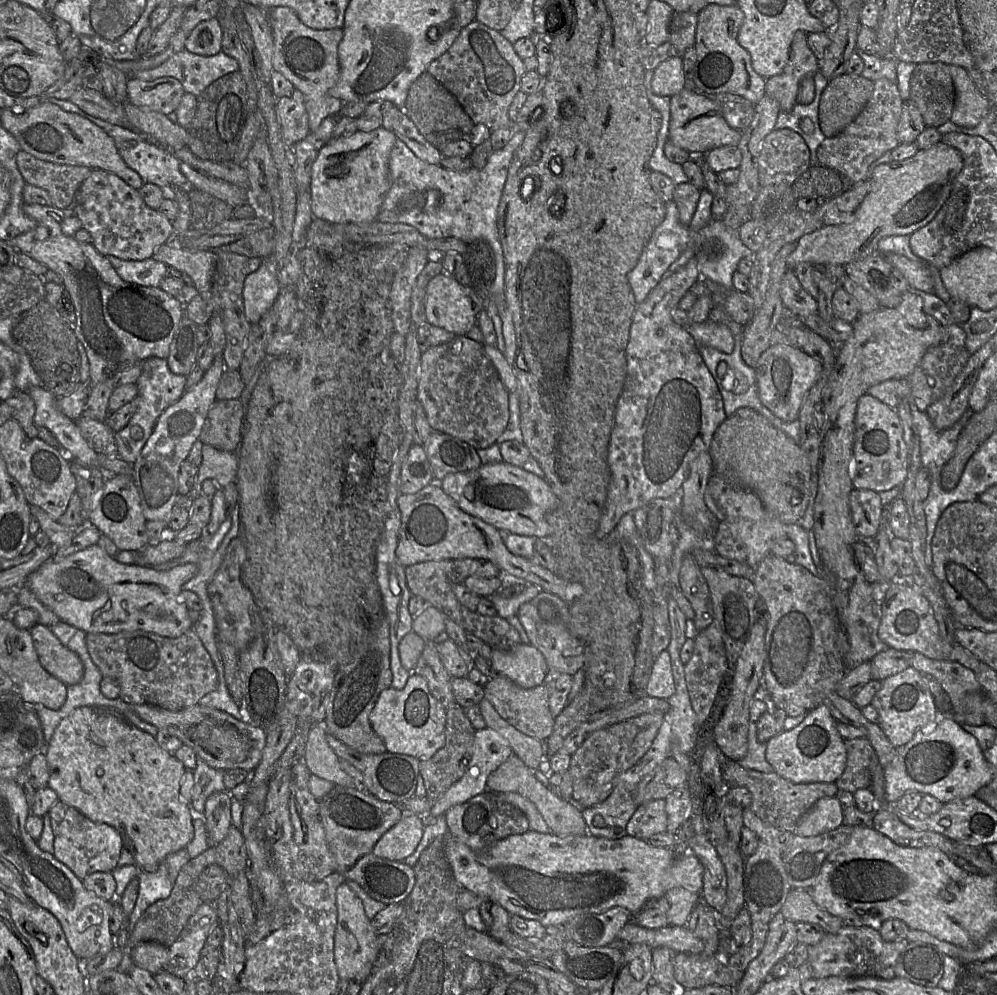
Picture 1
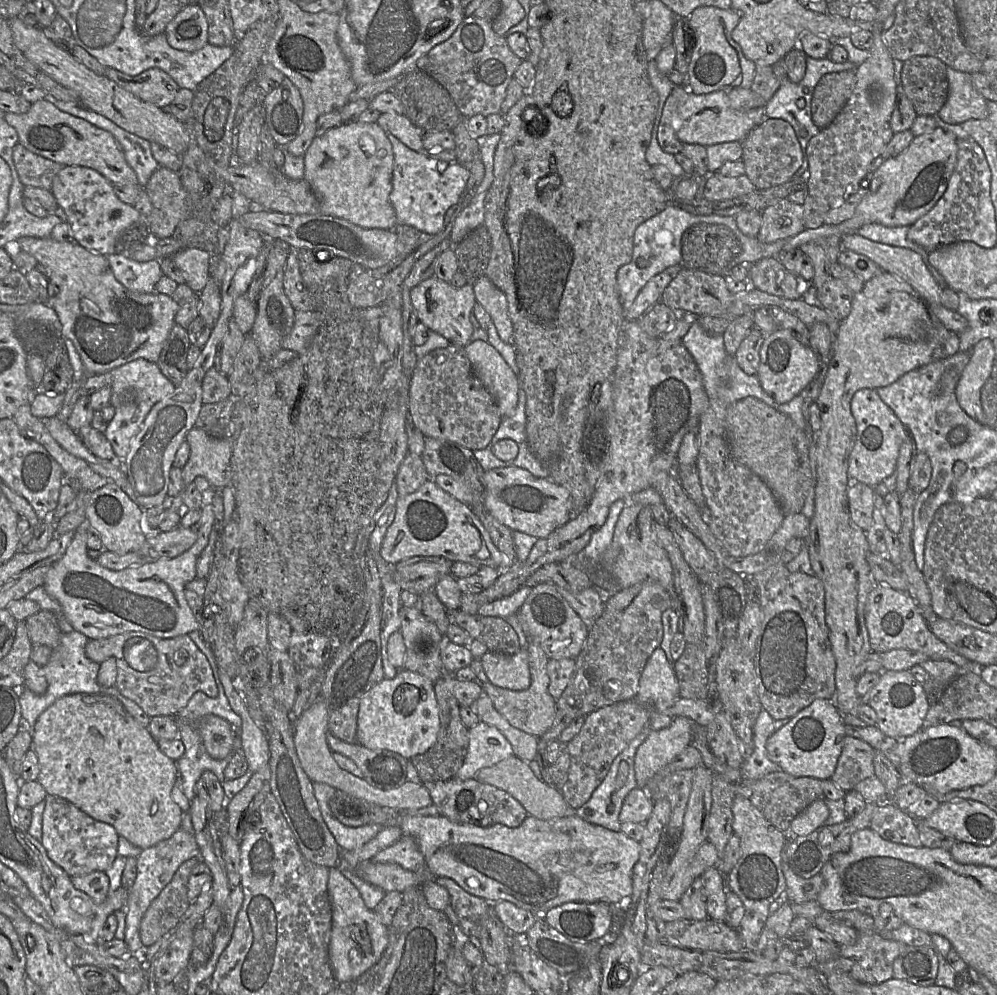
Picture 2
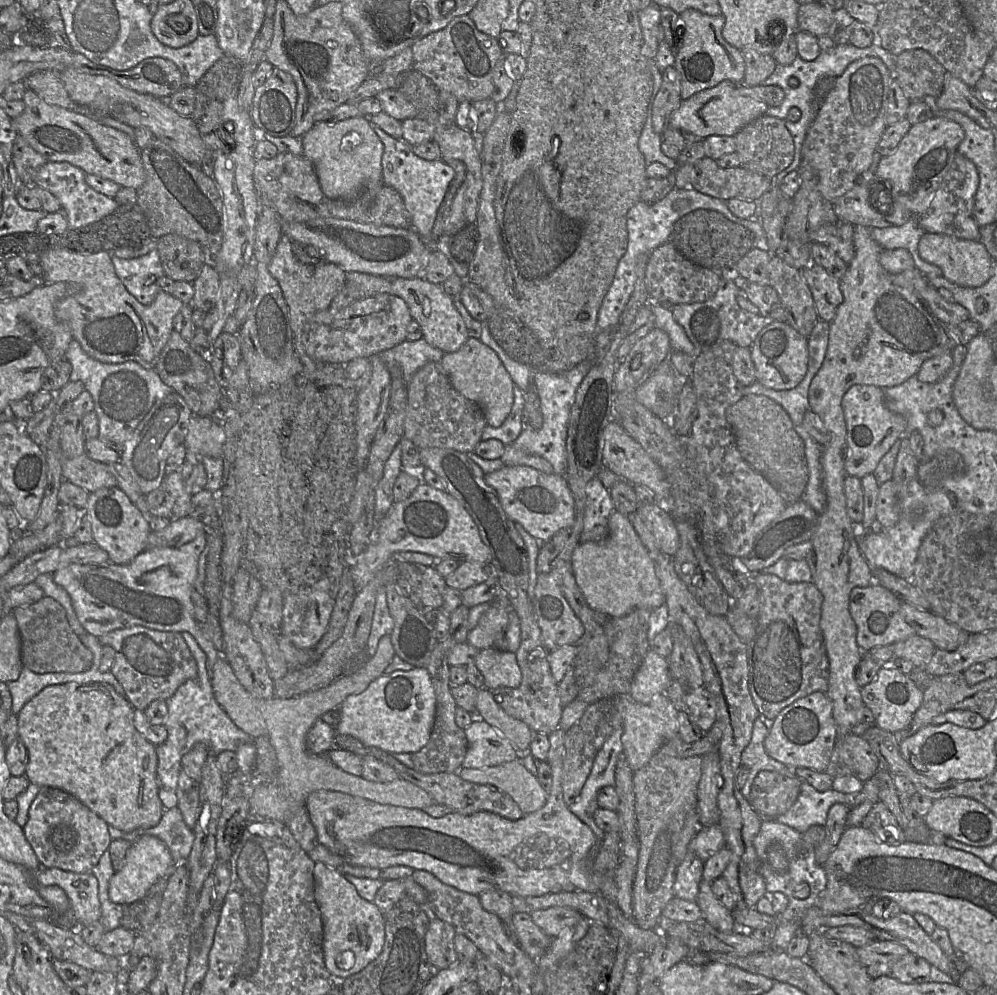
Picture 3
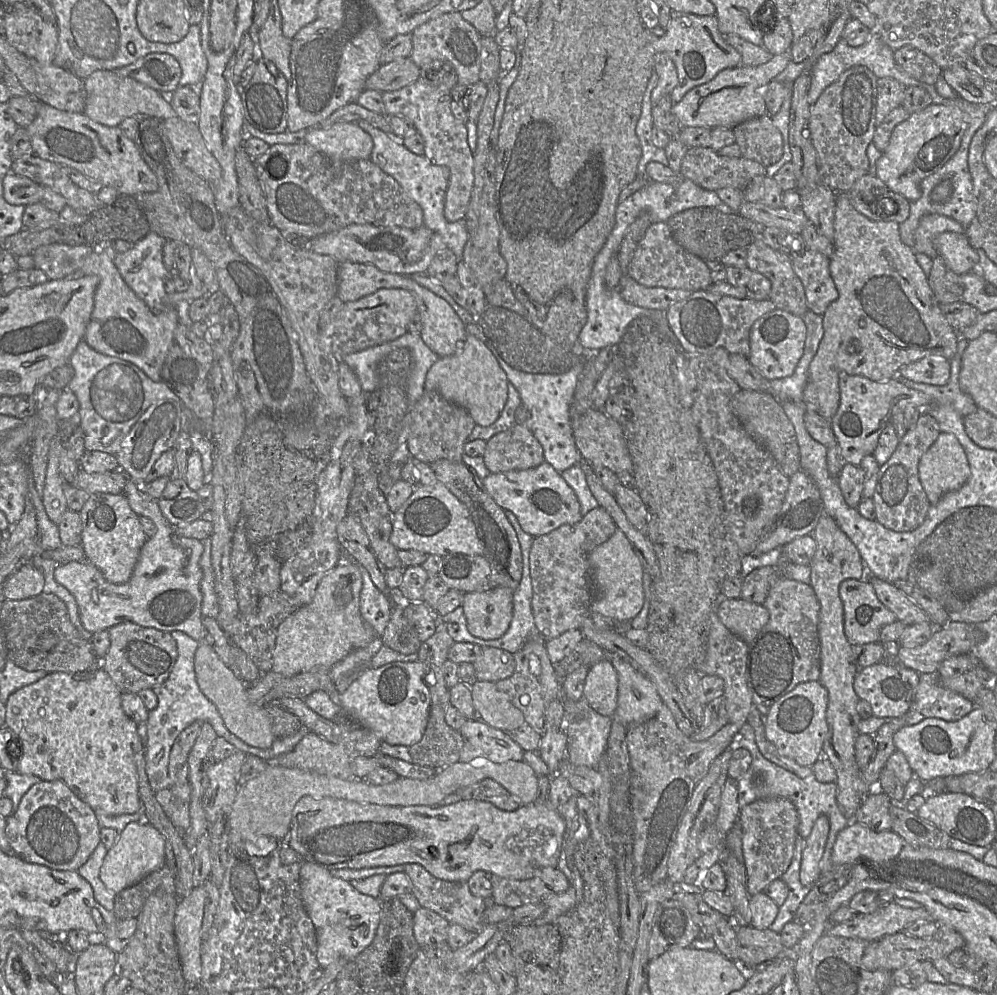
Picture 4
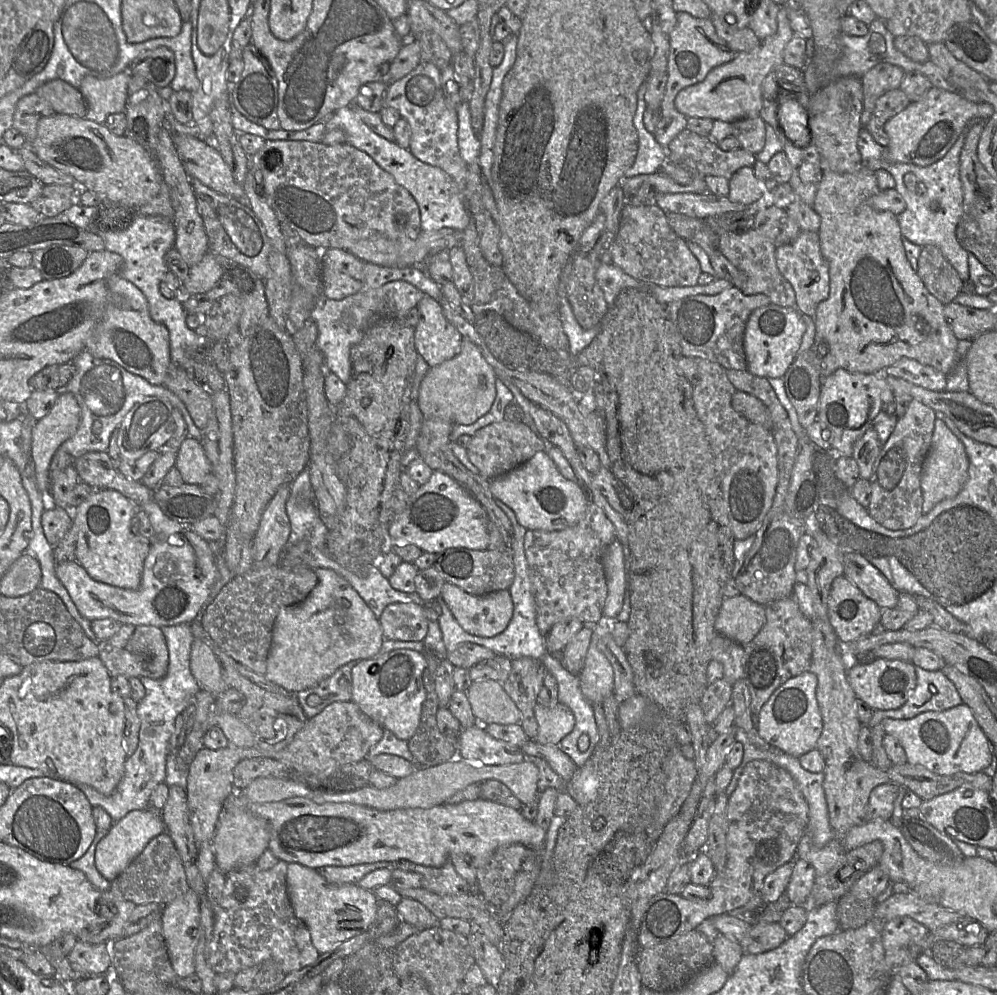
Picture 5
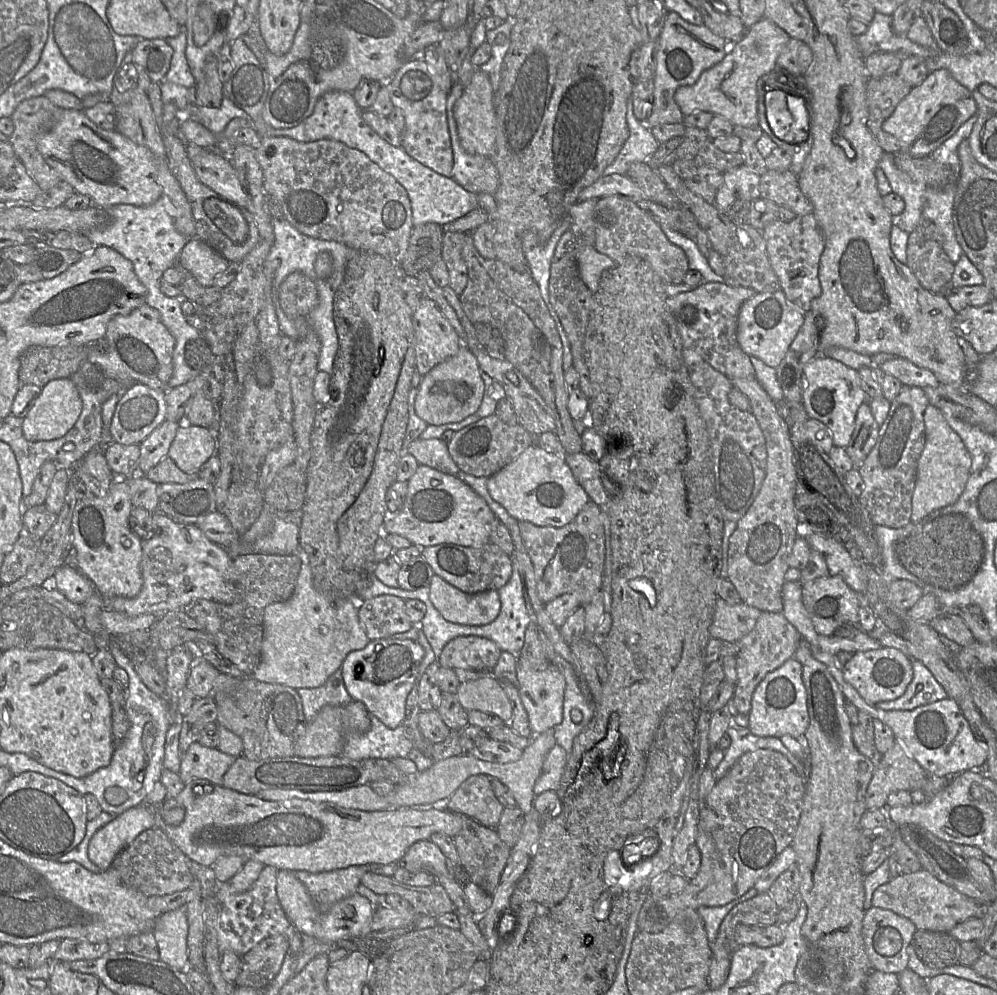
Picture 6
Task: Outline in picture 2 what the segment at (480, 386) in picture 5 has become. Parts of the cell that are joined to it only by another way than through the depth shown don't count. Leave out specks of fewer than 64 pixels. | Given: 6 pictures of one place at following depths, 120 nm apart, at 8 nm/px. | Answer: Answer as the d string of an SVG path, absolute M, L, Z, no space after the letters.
M487 341L469 343L464 352L474 374L495 399L501 417L510 416L517 406L520 382L501 354Z

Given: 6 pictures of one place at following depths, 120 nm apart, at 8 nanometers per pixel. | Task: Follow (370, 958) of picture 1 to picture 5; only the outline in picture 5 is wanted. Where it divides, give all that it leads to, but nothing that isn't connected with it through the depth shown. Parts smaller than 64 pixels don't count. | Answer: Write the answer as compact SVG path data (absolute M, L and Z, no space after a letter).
M296 863L288 864L286 884L295 916L308 928L312 944L320 954L368 931L376 919L380 901L372 891L357 884L332 885L316 869Z

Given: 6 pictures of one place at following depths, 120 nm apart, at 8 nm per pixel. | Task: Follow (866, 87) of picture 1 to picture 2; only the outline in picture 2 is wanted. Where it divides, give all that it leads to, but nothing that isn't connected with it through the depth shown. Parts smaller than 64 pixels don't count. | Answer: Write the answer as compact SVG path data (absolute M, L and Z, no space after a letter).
M855 69L829 73L817 83L811 101L811 116L821 130L841 112L856 85Z

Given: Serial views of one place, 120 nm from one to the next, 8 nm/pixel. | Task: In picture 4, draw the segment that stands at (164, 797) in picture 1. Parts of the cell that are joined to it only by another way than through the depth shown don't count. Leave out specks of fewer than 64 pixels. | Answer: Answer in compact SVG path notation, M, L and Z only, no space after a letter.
M94 666L74 674L51 672L13 692L5 703L5 724L21 742L18 772L36 776L41 781L63 781L96 814L119 816L142 812L135 755L144 751L145 756L145 737L142 728L125 714L121 695L107 672Z

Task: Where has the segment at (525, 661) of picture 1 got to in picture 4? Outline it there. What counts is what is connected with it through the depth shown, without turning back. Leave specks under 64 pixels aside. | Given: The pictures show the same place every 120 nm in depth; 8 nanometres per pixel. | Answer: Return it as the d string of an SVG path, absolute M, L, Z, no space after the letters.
M482 647L481 655L473 662L473 667L479 681L496 683L514 673L514 655L499 648Z

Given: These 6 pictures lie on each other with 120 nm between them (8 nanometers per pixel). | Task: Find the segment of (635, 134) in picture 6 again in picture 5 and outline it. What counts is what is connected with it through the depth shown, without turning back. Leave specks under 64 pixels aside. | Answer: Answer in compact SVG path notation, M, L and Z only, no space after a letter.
M644 82L638 90L637 110L633 118L633 124L638 133L638 152L633 165L625 173L626 178L656 173L669 160L666 149L657 142L644 125L643 115L647 109L646 90Z

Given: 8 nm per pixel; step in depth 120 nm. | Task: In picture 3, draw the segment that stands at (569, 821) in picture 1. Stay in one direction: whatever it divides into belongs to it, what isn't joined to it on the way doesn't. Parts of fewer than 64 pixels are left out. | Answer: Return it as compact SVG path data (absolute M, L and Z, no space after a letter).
M519 759L484 768L460 768L457 774L465 781L492 785L508 794L524 815L540 810L547 801L548 793Z

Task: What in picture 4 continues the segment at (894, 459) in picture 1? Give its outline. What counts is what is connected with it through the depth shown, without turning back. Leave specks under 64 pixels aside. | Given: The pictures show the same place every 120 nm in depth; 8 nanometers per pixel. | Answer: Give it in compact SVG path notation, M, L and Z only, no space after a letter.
M841 375L839 390L839 407L830 420L830 426L840 448L843 462L855 466L860 466L866 455L873 454L880 434L891 423L893 413L903 412L907 406L914 406L918 410L930 407L927 395L909 388L898 377L887 381L872 381L859 375Z

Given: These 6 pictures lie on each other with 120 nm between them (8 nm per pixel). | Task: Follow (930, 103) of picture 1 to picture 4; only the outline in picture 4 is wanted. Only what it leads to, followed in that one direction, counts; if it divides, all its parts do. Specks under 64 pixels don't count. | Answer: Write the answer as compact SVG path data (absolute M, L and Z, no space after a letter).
M911 45L894 51L894 57L904 72L927 85L935 85L943 71L929 56Z

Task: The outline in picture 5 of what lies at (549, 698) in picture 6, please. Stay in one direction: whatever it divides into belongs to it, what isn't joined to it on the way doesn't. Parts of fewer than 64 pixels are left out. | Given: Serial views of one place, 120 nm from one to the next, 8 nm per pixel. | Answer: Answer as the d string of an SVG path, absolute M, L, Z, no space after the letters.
M537 703L534 714L538 723L538 734L535 740L544 745L558 746L560 741L572 731L575 724L571 710L562 703L553 707L545 707Z

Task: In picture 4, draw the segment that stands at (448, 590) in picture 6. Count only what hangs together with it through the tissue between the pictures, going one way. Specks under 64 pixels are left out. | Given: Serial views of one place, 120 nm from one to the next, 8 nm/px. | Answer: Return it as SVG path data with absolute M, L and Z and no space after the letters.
M495 587L486 591L464 593L461 607L471 635L494 640L508 630L513 613L513 591Z

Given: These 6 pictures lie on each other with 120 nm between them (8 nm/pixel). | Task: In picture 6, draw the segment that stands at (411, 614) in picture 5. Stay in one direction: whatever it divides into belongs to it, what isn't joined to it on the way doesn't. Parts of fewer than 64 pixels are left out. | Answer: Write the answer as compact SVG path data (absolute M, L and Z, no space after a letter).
M384 594L356 603L360 624L370 641L392 638L414 625L406 614L405 600L397 596Z

